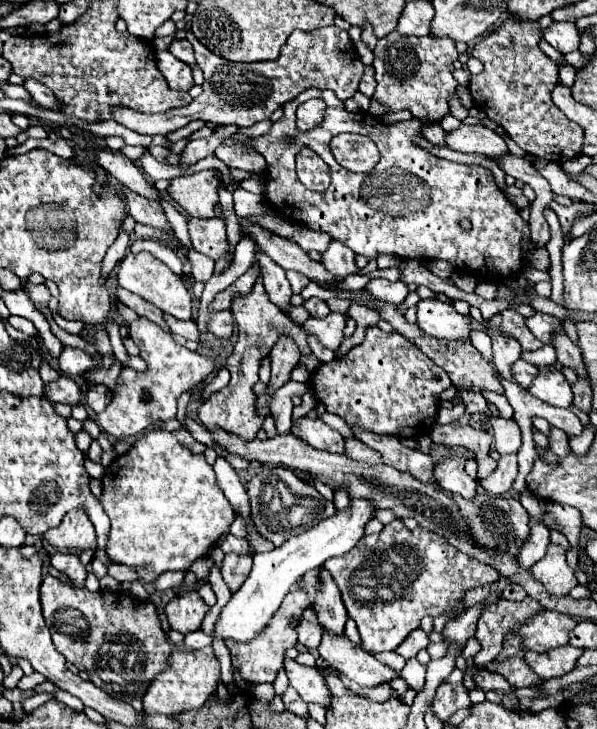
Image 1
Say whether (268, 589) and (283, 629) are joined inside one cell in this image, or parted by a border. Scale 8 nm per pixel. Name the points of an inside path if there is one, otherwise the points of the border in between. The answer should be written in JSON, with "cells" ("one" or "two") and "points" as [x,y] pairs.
{"cells":"two","points":[[226,641],[234,640],[235,642],[243,643],[254,640],[281,607],[285,596],[293,591]]}

